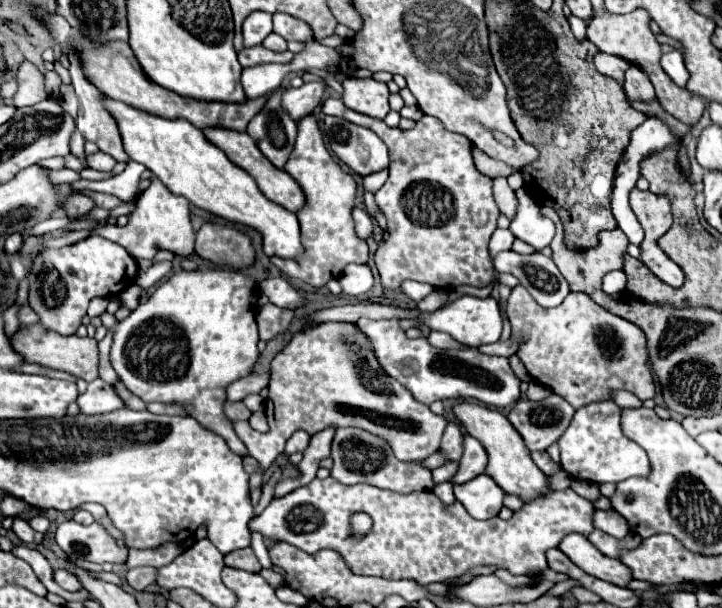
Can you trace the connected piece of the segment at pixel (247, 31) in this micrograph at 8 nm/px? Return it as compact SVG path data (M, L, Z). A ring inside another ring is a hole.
M251 12L243 22L243 44L245 48L257 46L265 36L271 34L271 16L265 12Z

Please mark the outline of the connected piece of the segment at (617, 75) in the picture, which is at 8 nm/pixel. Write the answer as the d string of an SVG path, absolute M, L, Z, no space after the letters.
M599 52L599 54L595 56L595 68L597 68L601 74L617 80L619 84L623 84L623 76L625 76L625 72L627 72L629 66L631 66L631 64L625 62L623 58L617 58L617 56L611 56L611 54L605 54L605 52Z

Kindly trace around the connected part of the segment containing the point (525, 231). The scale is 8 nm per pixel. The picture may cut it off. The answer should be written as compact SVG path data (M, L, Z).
M521 188L515 192L519 200L517 216L511 222L511 232L515 238L531 244L535 250L543 250L551 244L555 234L555 224L541 214L539 204Z

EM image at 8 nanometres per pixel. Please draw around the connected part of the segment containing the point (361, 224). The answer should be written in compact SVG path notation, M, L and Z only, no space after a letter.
M355 208L353 210L353 218L355 218L355 234L361 238L361 240L367 240L373 232L373 220L371 216L361 210L361 208Z

